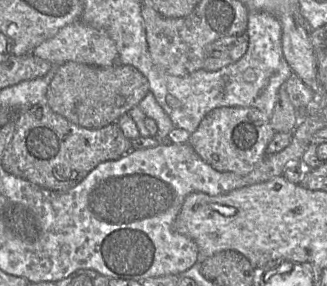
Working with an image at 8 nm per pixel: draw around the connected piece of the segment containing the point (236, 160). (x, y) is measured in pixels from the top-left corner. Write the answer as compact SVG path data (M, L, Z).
M219 107L202 119L188 144L215 170L246 175L266 157L266 148L275 134L270 118L254 107Z

